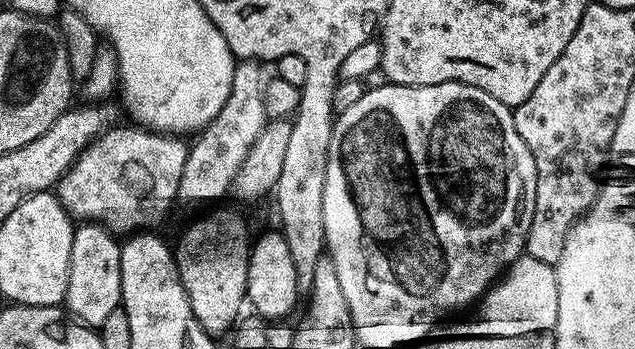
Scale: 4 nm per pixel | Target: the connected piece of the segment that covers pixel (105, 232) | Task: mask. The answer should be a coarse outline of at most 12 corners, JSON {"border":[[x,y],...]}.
{"border":[[73,229],[64,307],[100,329],[121,307],[121,244]]}

